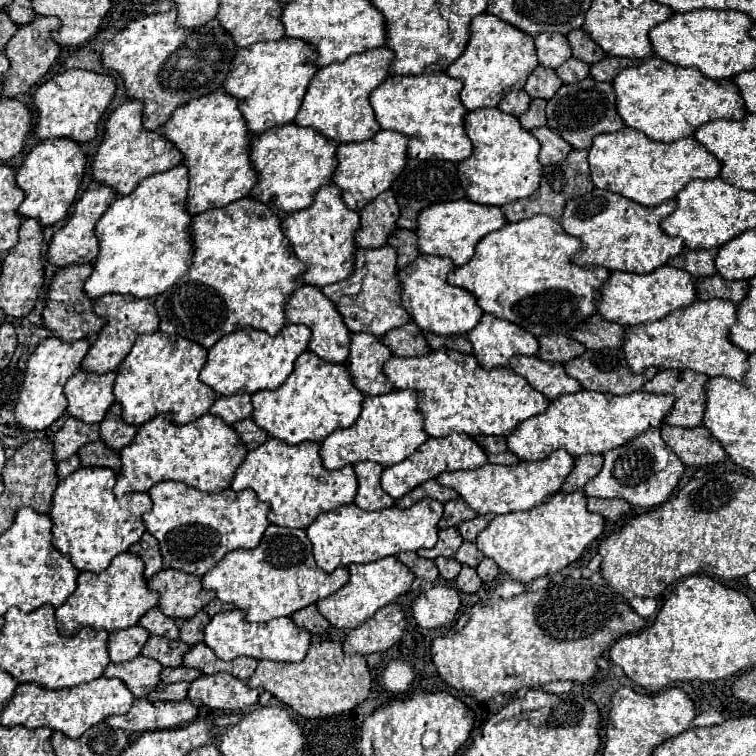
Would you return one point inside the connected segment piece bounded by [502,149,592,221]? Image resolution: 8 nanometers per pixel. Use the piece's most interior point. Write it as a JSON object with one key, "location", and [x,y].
{"location":[571,177]}

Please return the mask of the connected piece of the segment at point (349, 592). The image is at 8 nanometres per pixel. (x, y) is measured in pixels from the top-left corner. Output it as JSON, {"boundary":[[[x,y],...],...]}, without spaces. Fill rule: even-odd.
{"boundary":[[[384,557],[384,559],[372,561],[372,563],[348,565],[348,571],[350,571],[350,581],[342,589],[338,589],[336,593],[332,593],[326,599],[316,601],[318,611],[338,629],[358,627],[368,617],[372,617],[376,609],[380,609],[380,607],[392,603],[396,597],[404,595],[414,581],[412,571],[406,565],[402,565],[400,561],[396,561],[396,557]]]}

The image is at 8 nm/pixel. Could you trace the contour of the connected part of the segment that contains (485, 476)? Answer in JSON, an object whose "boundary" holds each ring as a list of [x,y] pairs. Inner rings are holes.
{"boundary":[[[554,451],[542,461],[520,461],[516,465],[492,465],[486,463],[474,471],[450,471],[436,477],[436,481],[444,487],[454,489],[460,499],[466,501],[470,509],[476,513],[512,513],[512,511],[528,511],[532,507],[538,507],[542,501],[546,501],[550,495],[560,491],[560,485],[564,477],[572,471],[572,455],[564,451]]]}

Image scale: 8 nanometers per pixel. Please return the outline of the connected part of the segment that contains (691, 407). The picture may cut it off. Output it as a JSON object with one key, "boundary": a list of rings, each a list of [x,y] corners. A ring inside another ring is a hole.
{"boundary":[[[664,369],[656,373],[642,391],[646,393],[670,393],[674,397],[674,405],[670,413],[664,417],[666,425],[678,427],[696,427],[702,425],[704,415],[704,385],[708,377],[694,371],[680,369]]]}

